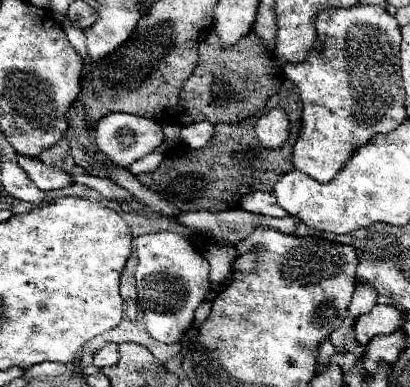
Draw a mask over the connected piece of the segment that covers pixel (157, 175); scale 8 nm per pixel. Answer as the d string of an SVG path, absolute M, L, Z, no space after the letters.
M253 114L239 124L217 124L213 138L203 146L201 150L193 150L187 144L173 146L165 162L159 166L159 170L151 174L139 174L139 182L153 188L161 196L165 196L169 202L173 202L181 212L189 210L209 210L209 212L223 212L223 210L235 210L241 204L241 198L249 192L263 190L273 192L273 186L281 174L291 172L293 160L291 160L291 142L285 148L267 150L259 144L255 136L255 122L259 114Z

